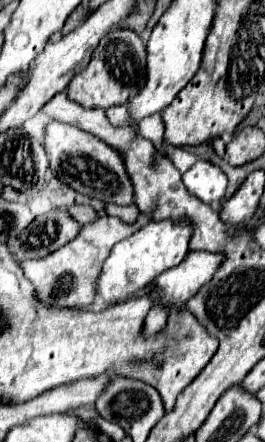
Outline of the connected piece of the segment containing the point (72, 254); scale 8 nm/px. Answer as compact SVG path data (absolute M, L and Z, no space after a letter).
M140 212L136 222L132 222L132 224L122 222L122 218L110 218L110 216L88 222L86 226L80 228L78 236L72 242L64 244L56 252L48 254L46 258L40 258L40 260L22 262L24 274L34 284L36 294L44 304L56 304L62 308L78 308L78 310L88 308L96 296L96 276L100 276L100 268L102 268L106 256L110 254L112 246L116 242L128 238L130 234L138 232L150 220L152 220L150 214Z

